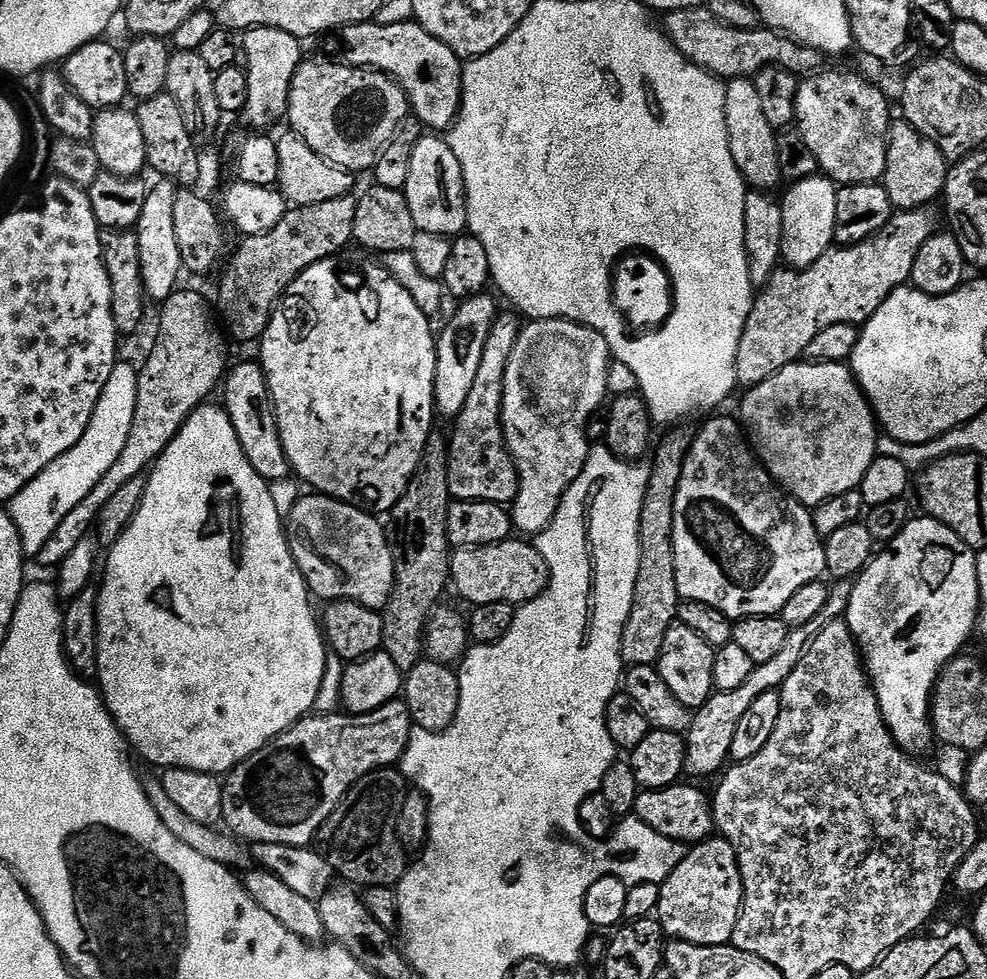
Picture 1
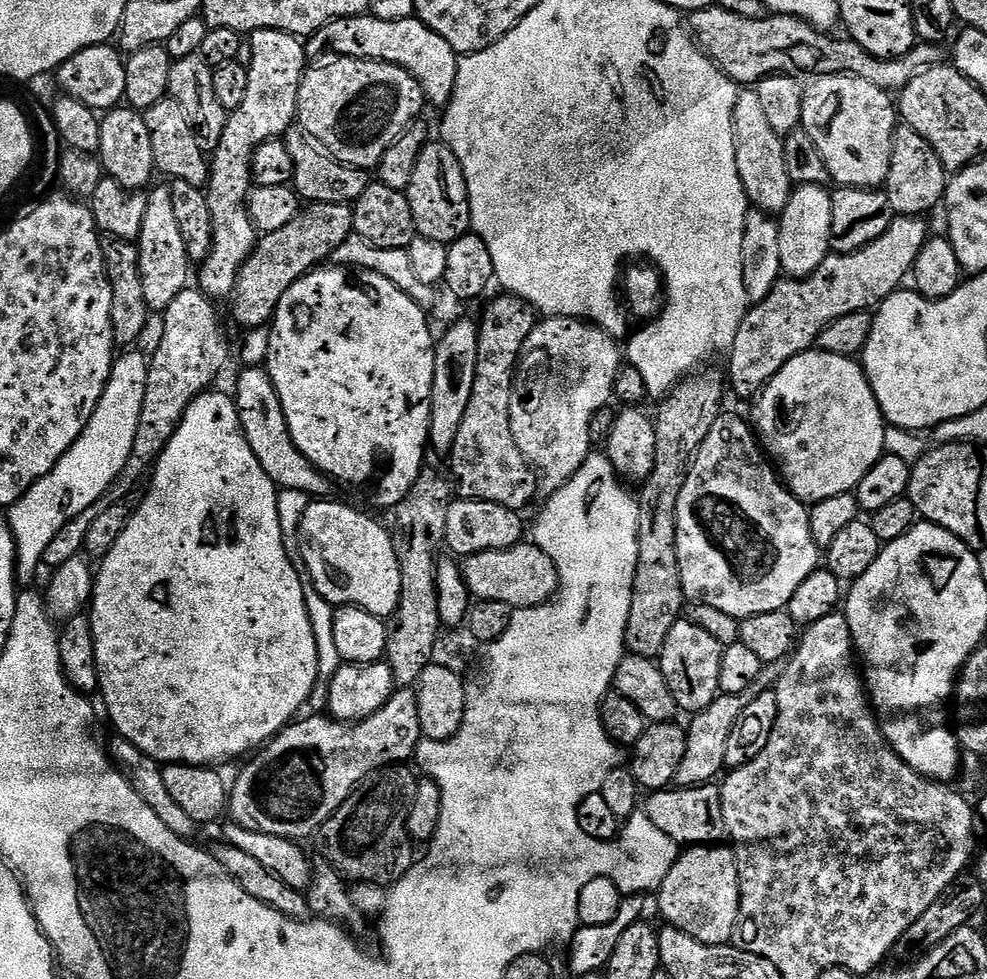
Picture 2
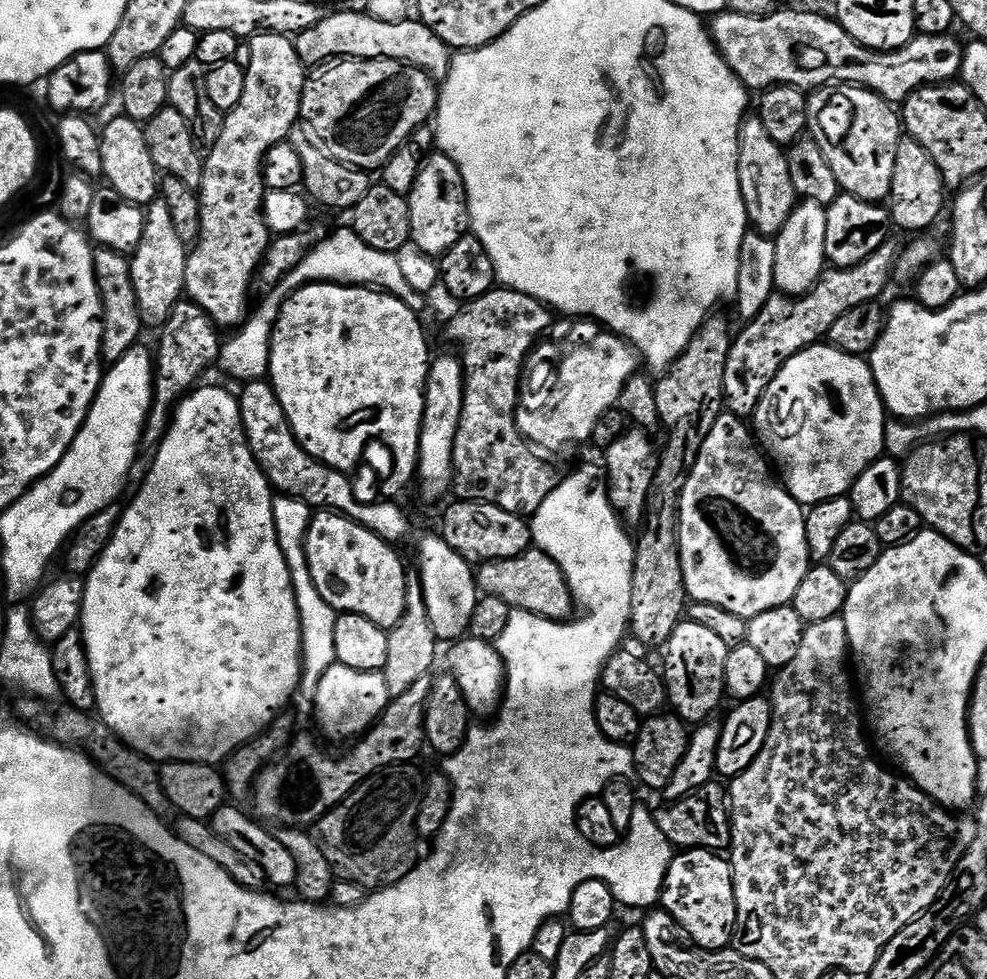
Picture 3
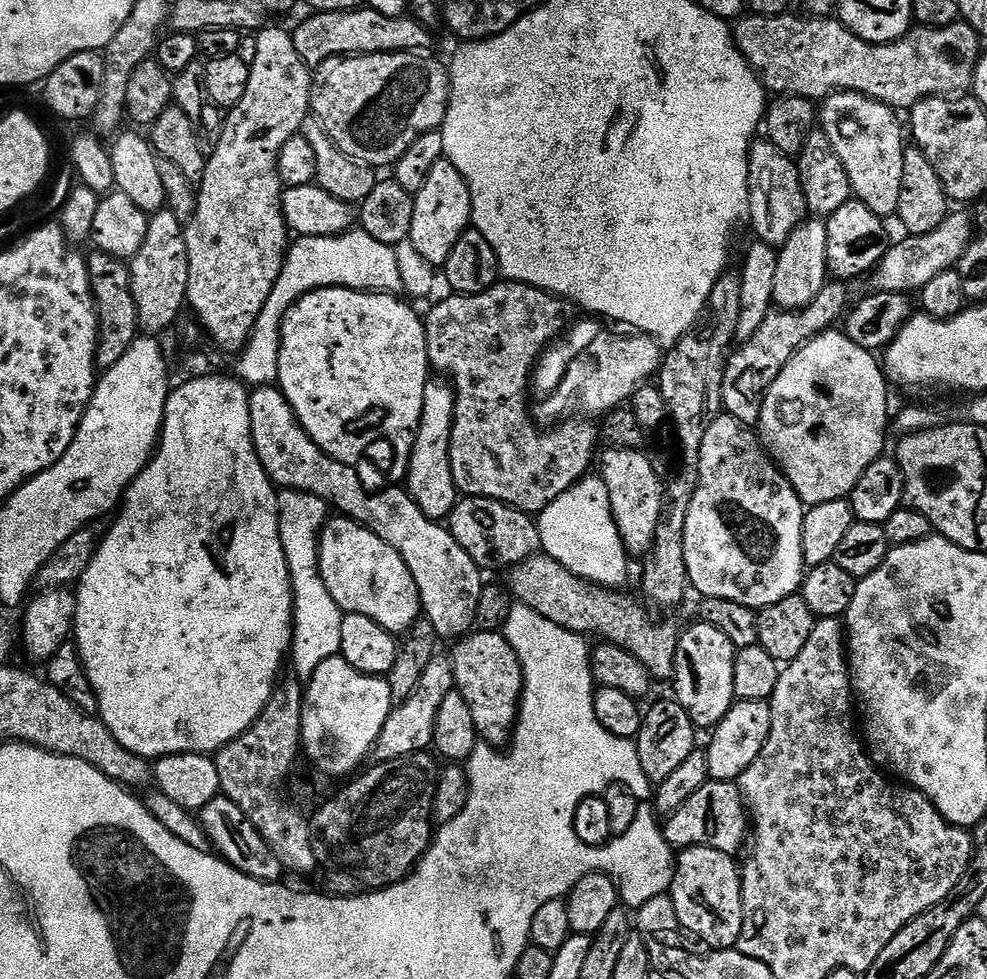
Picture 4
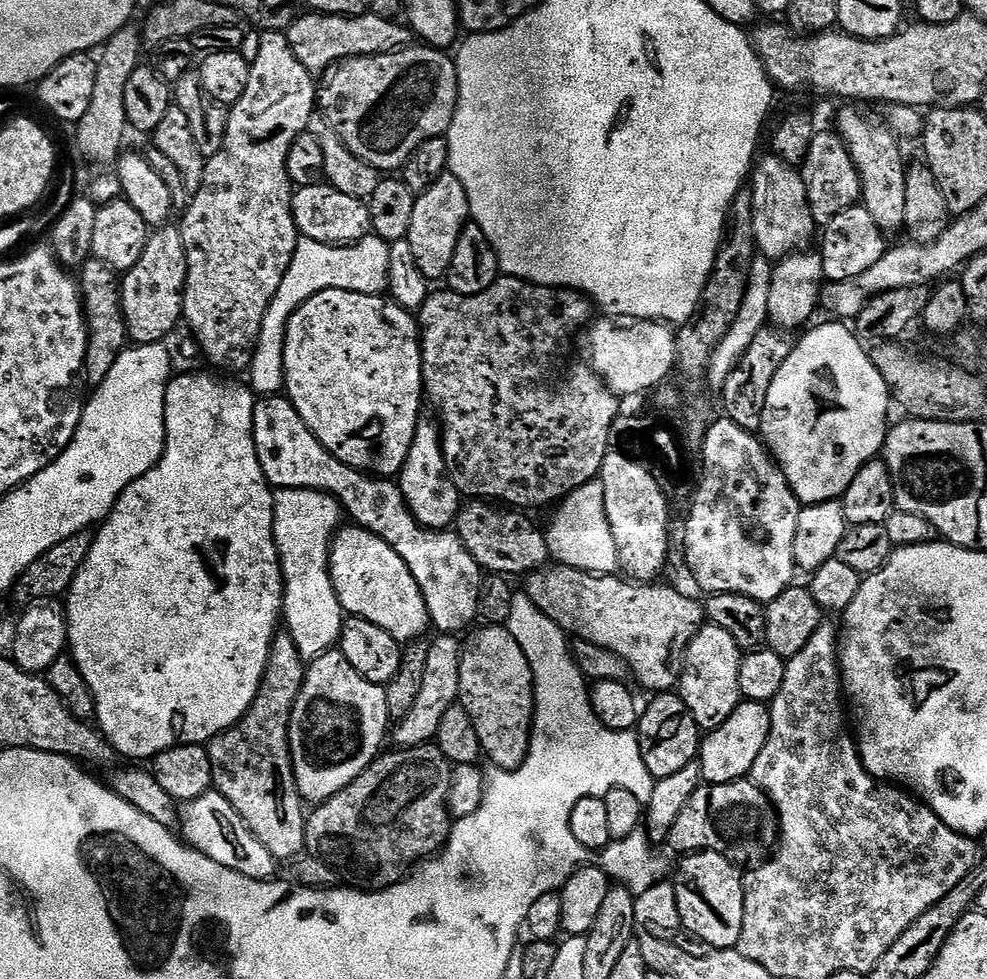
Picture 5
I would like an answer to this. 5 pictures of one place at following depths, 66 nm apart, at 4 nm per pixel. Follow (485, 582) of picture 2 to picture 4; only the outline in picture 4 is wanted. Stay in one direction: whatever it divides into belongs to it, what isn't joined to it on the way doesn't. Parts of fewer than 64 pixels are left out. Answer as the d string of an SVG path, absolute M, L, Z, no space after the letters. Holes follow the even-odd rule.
M537 554L523 560L511 569L507 576L508 591L523 607L554 622L554 626L562 626L585 638L600 636L596 638L622 646L622 650L630 650L630 654L634 654L634 658L638 658L638 662L646 666L653 681L671 681L681 629L672 624L659 624L658 621L652 620L651 614L647 612L649 609L639 599L636 601L632 596L623 596L623 591L620 590L590 584L566 570L566 566L562 566L553 556L547 554Z

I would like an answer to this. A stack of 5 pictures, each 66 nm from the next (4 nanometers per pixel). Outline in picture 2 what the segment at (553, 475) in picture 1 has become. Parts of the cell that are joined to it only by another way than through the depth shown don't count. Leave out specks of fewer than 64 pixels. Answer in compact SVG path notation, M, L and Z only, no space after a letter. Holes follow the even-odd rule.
M550 316L541 319L534 331L526 338L524 343L524 351L520 353L520 363L516 366L516 380L522 382L526 376L528 366L534 358L542 358L543 362L548 364L548 380L544 380L540 384L540 392L536 398L534 408L529 411L524 408L524 402L520 399L520 396L513 398L510 402L510 430L514 434L514 442L518 446L518 450L522 450L522 454L526 457L529 464L532 466L533 472L536 473L536 479L538 481L538 488L541 493L551 494L559 490L568 479L574 475L577 470L583 466L592 448L592 419L603 410L608 404L608 399L612 396L612 391L616 388L616 375L620 372L620 360L622 364L622 348L619 343L614 339L611 332L604 331L603 328L597 328L595 324L591 322L585 322L576 319L575 316Z

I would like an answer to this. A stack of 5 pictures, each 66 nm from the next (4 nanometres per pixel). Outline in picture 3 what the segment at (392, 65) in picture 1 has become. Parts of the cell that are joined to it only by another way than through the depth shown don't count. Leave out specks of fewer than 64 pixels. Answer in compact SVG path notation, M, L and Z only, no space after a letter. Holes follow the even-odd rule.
M367 11L360 12L331 12L324 15L308 30L296 33L294 43L298 50L298 58L305 66L324 66L345 58L353 60L401 60L404 64L412 64L427 72L433 80L444 81L452 65L453 49L449 48L430 26L426 26L419 18L410 18L406 22L378 22L378 18L368 15Z

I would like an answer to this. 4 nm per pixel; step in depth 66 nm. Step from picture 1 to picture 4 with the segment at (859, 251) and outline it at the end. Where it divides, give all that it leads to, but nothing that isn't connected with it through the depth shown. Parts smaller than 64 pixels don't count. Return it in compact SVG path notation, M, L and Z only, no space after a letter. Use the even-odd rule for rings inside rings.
M829 282L810 306L769 312L766 322L758 326L755 334L750 334L748 340L737 343L731 349L722 378L722 408L727 415L749 426L759 425L766 394L770 386L774 386L778 374L782 374L786 362L794 358L799 348L806 347L820 333L829 331L835 325L832 323L836 319L837 323L847 313L850 307L848 288L849 285L844 282Z

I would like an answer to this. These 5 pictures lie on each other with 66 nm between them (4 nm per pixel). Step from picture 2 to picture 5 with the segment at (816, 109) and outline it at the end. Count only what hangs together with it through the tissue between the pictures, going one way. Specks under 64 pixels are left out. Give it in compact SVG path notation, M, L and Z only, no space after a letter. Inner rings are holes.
M844 106L844 109L836 116L835 131L843 140L846 150L850 154L850 158L854 162L854 166L858 170L858 178L860 179L860 199L863 208L868 211L870 218L874 218L874 222L878 222L878 226L885 234L892 232L900 232L904 227L904 219L906 218L906 159L900 153L902 147L901 141L888 129L887 123L875 120L872 116L867 116L864 112L859 112L859 107Z

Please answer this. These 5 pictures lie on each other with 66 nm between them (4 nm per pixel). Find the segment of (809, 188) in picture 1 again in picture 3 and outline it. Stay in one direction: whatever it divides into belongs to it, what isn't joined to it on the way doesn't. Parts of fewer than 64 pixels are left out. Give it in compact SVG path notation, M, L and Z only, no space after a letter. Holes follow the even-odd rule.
M801 199L790 214L786 226L775 236L777 260L774 261L774 282L786 296L805 296L826 271L826 214L825 205Z

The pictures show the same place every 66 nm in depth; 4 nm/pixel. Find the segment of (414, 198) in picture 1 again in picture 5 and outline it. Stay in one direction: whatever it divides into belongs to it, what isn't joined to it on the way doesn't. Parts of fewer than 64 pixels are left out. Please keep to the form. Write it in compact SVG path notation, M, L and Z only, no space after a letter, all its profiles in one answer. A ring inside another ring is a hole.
M445 174L434 182L426 191L419 193L414 206L414 218L410 221L408 241L410 250L414 250L414 259L418 262L418 270L422 270L429 282L443 281L450 270L450 262L454 258L454 246L458 246L458 238L462 230L470 222L466 190L458 178Z

